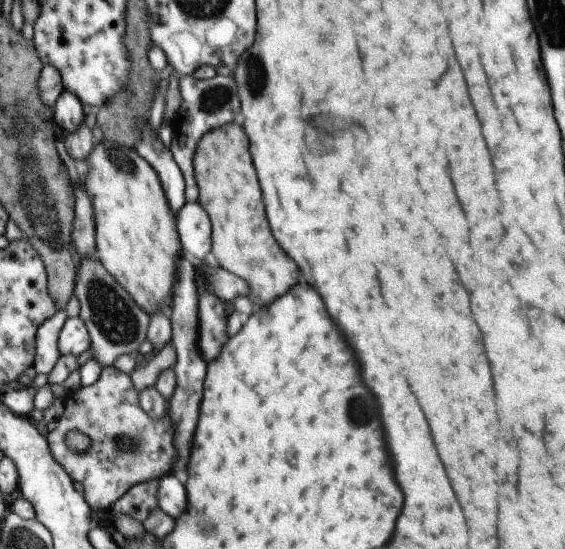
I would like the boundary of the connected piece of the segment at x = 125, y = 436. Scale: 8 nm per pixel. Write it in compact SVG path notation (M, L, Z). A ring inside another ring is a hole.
M114 367L100 370L93 384L80 387L67 394L63 412L55 420L55 428L47 432L46 441L51 456L66 470L73 482L83 487L85 502L93 512L103 511L113 504L130 486L145 482L151 478L159 479L171 468L175 460L175 452L171 446L170 418L167 414L159 421L149 418L138 403L138 392L134 389L131 379ZM76 430L89 437L90 445L85 453L75 454L67 448L65 437L67 432Z

